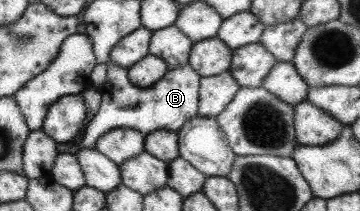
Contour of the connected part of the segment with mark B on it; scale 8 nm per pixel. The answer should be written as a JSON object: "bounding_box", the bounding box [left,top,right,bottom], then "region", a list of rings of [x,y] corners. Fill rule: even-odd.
{"bounding_box":[79,60,200,149],"region":[[[108,60],[105,81],[96,86],[101,93],[95,115],[86,122],[85,132],[79,143],[81,148],[93,149],[95,140],[115,128],[129,128],[143,135],[167,130],[176,132],[186,121],[198,115],[198,89],[200,75],[189,64],[167,70],[161,79],[147,88],[138,88],[128,80],[128,71]]]}

